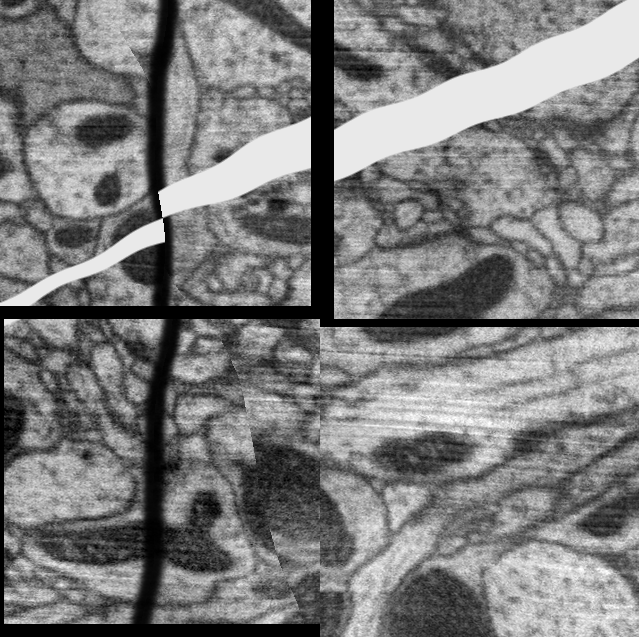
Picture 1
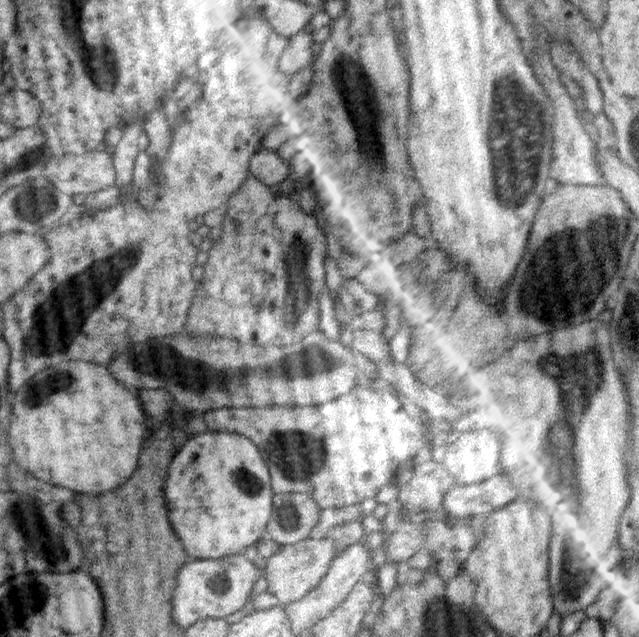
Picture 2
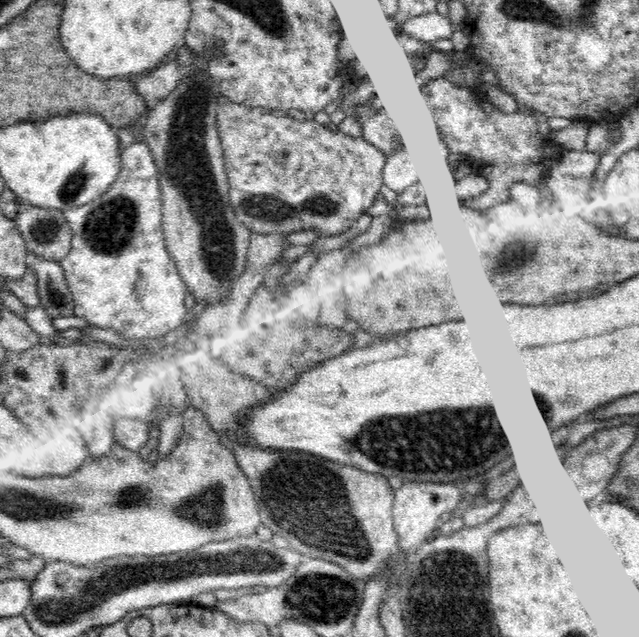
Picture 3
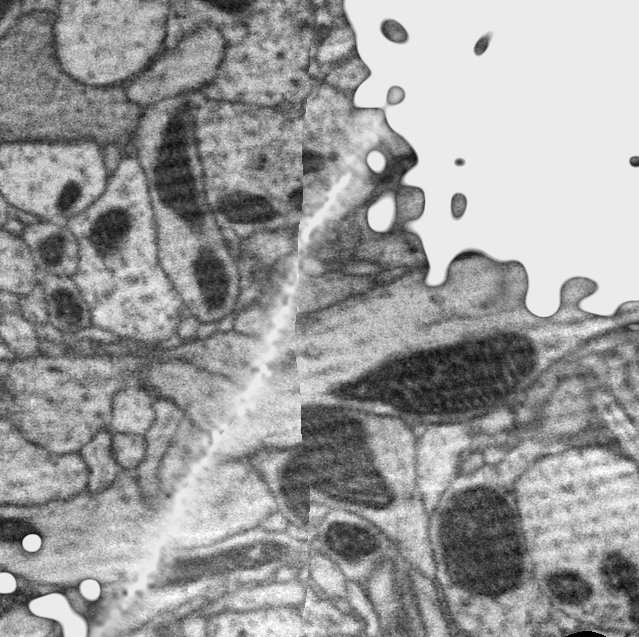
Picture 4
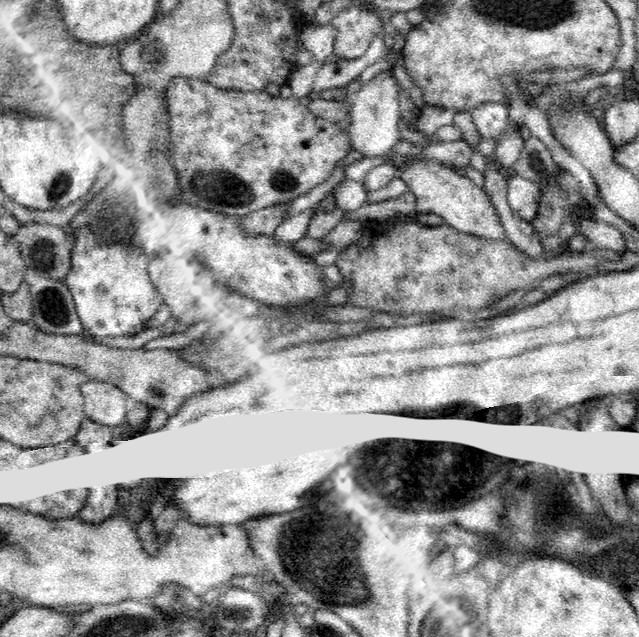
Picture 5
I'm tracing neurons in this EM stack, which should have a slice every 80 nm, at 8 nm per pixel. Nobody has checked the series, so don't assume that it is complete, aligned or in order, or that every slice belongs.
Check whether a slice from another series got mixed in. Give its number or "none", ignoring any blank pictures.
none

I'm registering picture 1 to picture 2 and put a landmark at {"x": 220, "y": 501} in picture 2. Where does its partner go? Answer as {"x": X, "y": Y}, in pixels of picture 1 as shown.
{"x": 81, "y": 164}

